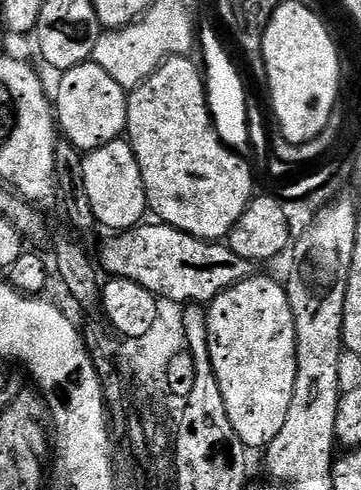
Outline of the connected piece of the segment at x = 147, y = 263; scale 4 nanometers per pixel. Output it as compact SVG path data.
M140 223L133 229L120 232L116 241L111 241L104 247L101 265L106 272L108 269L108 274L133 279L133 283L141 283L141 287L145 287L145 291L149 291L155 297L180 303L209 303L218 293L224 293L229 287L252 276L252 262L241 259L241 255L232 251L230 244L202 241L185 231L177 231L171 225L147 224Z

